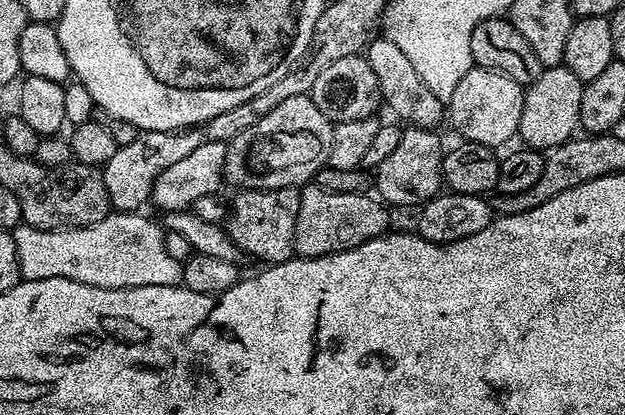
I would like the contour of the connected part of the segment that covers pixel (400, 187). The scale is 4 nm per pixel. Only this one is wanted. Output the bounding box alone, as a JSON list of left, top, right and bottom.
[375,125,445,208]

